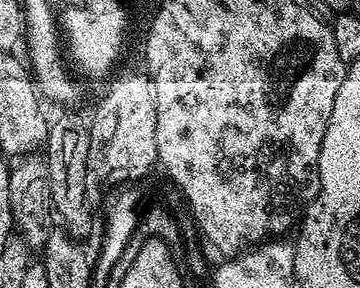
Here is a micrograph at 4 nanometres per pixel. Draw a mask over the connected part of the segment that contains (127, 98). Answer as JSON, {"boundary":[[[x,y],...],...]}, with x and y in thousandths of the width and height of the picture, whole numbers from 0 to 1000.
{"boundary":[[[408,253],[367,257],[311,299],[311,316],[281,347],[256,396],[244,451],[250,528],[239,583],[239,667],[267,694],[286,660],[308,646],[378,639],[425,587],[436,587],[439,486],[433,483],[433,323]]]}

